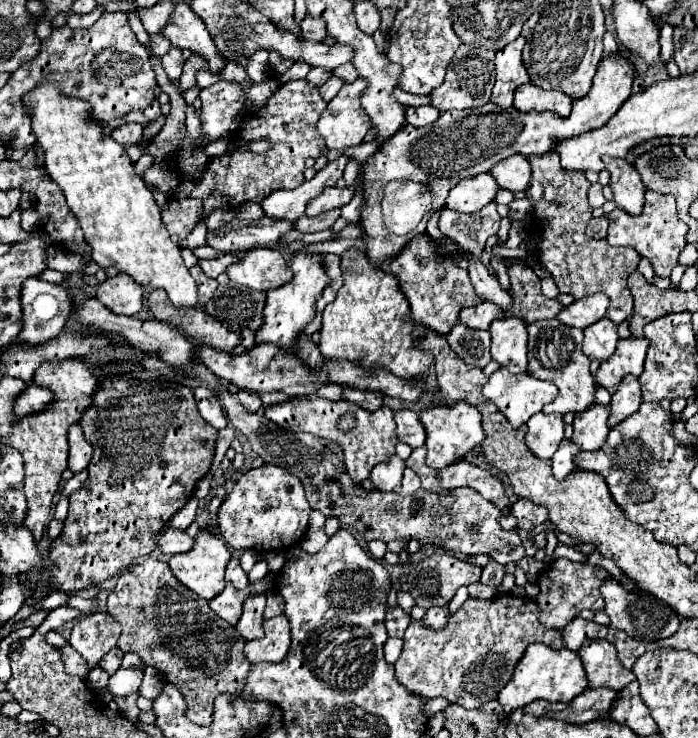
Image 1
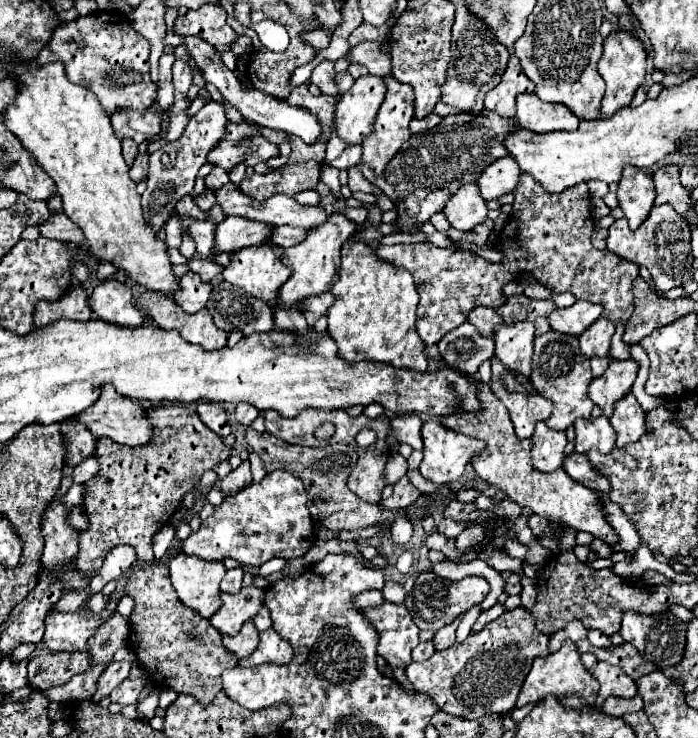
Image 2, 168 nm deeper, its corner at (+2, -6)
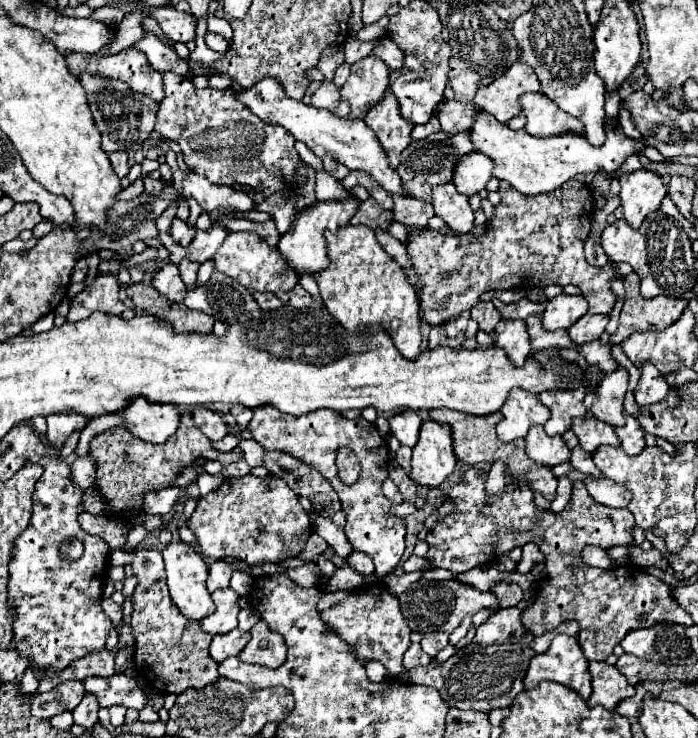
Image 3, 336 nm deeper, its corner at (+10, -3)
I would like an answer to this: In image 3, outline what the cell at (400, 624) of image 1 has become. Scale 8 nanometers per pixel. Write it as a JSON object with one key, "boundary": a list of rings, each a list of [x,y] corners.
{"boundary":[[[368,584],[364,592],[352,592],[336,606],[324,610],[322,622],[336,632],[344,642],[350,642],[356,652],[356,658],[366,664],[370,660],[378,660],[386,666],[388,672],[398,676],[404,672],[402,656],[410,646],[410,628],[402,618],[398,598],[388,592],[382,584]]]}

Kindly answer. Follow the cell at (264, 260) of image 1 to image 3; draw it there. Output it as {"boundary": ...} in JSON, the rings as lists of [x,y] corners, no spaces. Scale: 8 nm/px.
{"boundary":[[[228,232],[222,246],[214,254],[214,264],[216,264],[218,272],[238,280],[248,290],[258,290],[258,292],[278,292],[278,290],[288,292],[300,280],[300,276],[288,266],[288,262],[278,252],[278,248],[268,246],[254,232]]]}

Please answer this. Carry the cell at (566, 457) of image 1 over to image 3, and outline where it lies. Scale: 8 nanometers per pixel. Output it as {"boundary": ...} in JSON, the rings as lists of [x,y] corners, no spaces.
{"boundary":[[[586,478],[586,488],[592,494],[592,498],[598,504],[610,506],[610,508],[626,508],[628,502],[632,500],[632,492],[608,478]]]}

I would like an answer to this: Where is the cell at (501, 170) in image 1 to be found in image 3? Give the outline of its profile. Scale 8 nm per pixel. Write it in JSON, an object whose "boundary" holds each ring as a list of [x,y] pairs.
{"boundary":[[[472,152],[472,154],[458,158],[454,166],[454,174],[452,174],[452,184],[456,186],[460,194],[472,196],[480,192],[490,178],[492,178],[490,158],[484,154]]]}

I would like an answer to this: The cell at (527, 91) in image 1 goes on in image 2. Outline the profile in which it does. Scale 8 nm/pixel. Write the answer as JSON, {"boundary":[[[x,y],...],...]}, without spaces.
{"boundary":[[[534,93],[516,97],[516,119],[518,125],[536,133],[550,131],[574,131],[580,119],[560,103],[544,103]]]}

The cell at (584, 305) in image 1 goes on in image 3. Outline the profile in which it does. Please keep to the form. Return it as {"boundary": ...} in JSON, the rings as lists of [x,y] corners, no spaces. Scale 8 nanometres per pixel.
{"boundary":[[[558,294],[548,300],[546,310],[542,314],[544,330],[568,330],[578,318],[588,312],[588,302],[582,296]]]}

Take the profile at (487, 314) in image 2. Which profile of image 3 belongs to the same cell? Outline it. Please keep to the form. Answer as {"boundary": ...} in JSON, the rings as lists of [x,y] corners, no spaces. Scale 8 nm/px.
{"boundary":[[[478,302],[472,308],[472,320],[476,320],[484,332],[494,336],[494,326],[500,322],[500,312],[492,302]]]}

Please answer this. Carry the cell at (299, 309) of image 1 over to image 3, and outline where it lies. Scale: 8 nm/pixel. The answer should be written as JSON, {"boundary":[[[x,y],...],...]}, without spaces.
{"boundary":[[[348,196],[344,200],[326,200],[326,202],[316,202],[312,206],[308,206],[306,210],[302,210],[296,220],[290,224],[288,232],[280,238],[278,242],[278,250],[280,254],[284,254],[284,258],[288,260],[288,264],[296,270],[296,272],[310,272],[312,276],[316,276],[318,272],[322,272],[328,266],[328,256],[326,256],[326,238],[324,238],[324,230],[326,228],[342,228],[350,222],[350,218],[356,214],[360,206],[360,200],[356,196]]]}

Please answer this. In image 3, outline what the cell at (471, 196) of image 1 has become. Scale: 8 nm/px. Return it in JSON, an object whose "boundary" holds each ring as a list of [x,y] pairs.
{"boundary":[[[452,182],[432,190],[432,206],[436,216],[440,216],[454,232],[466,234],[474,228],[474,212],[468,204],[468,196],[458,194]]]}

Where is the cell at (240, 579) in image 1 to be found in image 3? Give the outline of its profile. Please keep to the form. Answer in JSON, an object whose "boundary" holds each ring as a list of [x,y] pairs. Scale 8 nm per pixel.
{"boundary":[[[216,560],[208,566],[208,592],[220,590],[220,588],[228,588],[230,584],[230,576],[232,576],[234,568],[230,564],[226,564],[224,560]]]}

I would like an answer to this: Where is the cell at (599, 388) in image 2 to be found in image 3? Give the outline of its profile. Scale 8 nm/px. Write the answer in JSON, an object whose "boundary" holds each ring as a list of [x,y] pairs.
{"boundary":[[[626,368],[606,374],[596,392],[586,394],[586,408],[602,422],[610,426],[624,426],[624,396],[628,390],[628,372]]]}

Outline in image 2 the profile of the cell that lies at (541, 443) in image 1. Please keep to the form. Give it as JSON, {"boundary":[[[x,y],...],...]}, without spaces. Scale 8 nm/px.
{"boundary":[[[538,421],[532,435],[532,465],[538,471],[554,471],[562,465],[566,433],[554,431],[546,423]]]}

